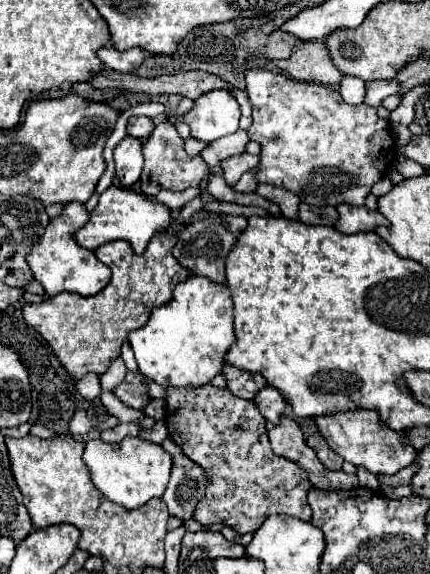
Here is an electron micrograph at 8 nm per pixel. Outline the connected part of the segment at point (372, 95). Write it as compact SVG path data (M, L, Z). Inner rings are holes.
M381 79L381 81L367 81L367 95L365 95L365 103L379 107L381 101L389 95L395 95L399 89L395 79Z

